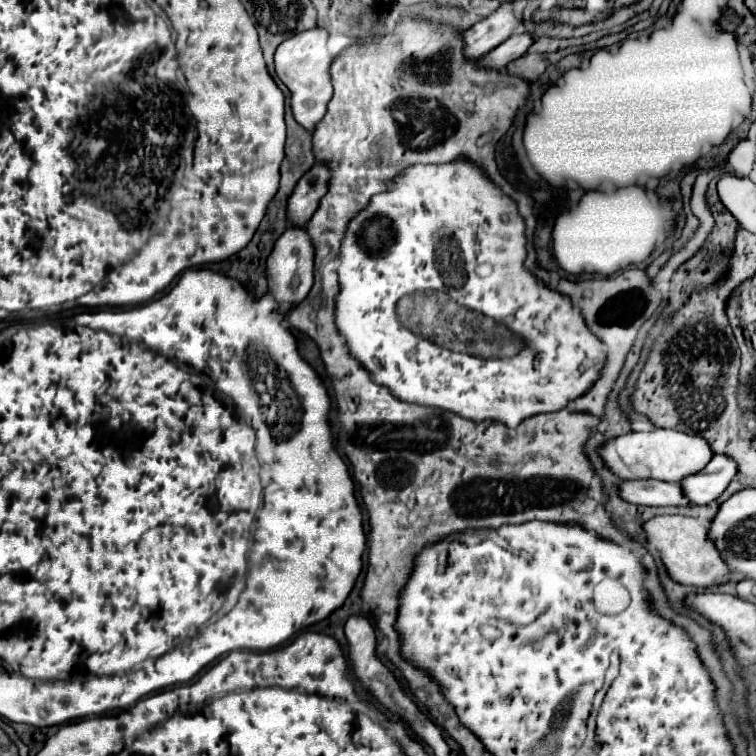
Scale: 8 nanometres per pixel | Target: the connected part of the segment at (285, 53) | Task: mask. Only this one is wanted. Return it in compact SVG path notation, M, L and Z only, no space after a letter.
M315 27L285 39L283 45L279 45L279 49L275 51L275 73L291 91L291 111L295 121L303 125L307 131L313 131L315 125L323 119L327 103L331 101L333 95L329 75L333 55L327 49L327 37L329 35L325 29Z

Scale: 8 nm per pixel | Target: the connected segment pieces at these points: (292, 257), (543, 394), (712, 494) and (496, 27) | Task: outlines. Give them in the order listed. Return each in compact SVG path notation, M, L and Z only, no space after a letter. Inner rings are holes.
M289 225L287 231L277 239L275 249L267 259L267 275L271 277L269 291L277 301L297 305L307 297L313 285L313 253L315 253L315 247L311 245L311 237L303 227Z
M453 161L449 165L415 165L415 167L407 167L403 175L399 175L399 179L395 181L395 185L385 191L385 193L379 193L371 199L369 207L365 211L361 211L351 223L349 223L349 229L347 229L347 235L343 239L343 245L341 245L341 267L339 267L339 283L341 283L341 291L337 295L337 329L341 331L341 335L345 335L345 341L347 341L347 347L351 351L351 355L361 363L365 365L365 369L369 369L371 377L375 383L379 385L385 385L391 389L391 393L403 401L409 401L409 403L419 403L419 405L435 405L435 407L441 407L441 409L449 409L453 413L459 413L461 417L467 417L467 419L473 419L473 421L485 421L485 419L491 419L491 421L501 421L505 423L507 427L517 427L523 419L531 417L531 415L537 415L537 413L551 413L551 411L557 411L557 409L563 409L571 399L583 395L593 383L595 379L599 377L599 371L603 367L603 361L605 361L605 349L603 349L603 343L587 329L581 313L577 309L571 307L571 301L569 297L545 287L545 285L539 285L537 279L523 267L523 261L525 261L525 223L521 219L521 215L517 213L517 207L515 203L503 195L503 191L493 185L479 167L475 167L471 161ZM477 265L491 265L491 273L487 277L481 277L475 273L475 267ZM425 289L435 289L435 291L445 291L449 297L453 297L457 303L461 303L463 307L471 309L471 311L479 311L475 315L475 327L489 327L489 333L487 337L471 337L471 353L475 353L477 357L471 357L471 355L465 355L465 353L455 353L455 351L449 351L449 349L443 349L443 347L437 347L433 345L431 341L427 339L421 339L417 335L413 335L409 329L405 329L401 323L399 323L399 317L397 317L397 301L413 291L425 291ZM503 325L507 325L513 333L519 333L519 337L527 337L527 345L523 347L521 339L517 339L515 335L507 335L503 337L503 333L511 333L509 329L505 329Z
M715 455L705 469L699 473L685 477L679 485L687 497L691 497L691 505L707 505L725 491L725 487L733 481L737 465L727 455Z
M501 5L493 15L475 23L463 33L463 55L469 61L477 61L497 45L501 45L513 29L521 27L517 17L511 11L511 5Z

